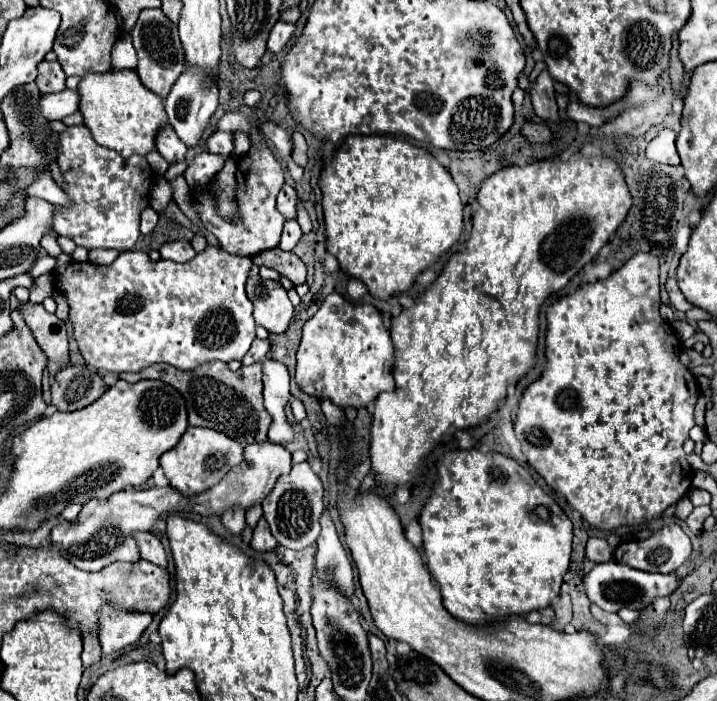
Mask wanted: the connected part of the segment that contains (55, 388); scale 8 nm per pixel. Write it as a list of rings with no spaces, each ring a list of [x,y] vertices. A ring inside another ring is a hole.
[[[68,365],[60,369],[52,383],[52,405],[58,411],[78,411],[106,393],[108,385],[96,369],[88,365]]]

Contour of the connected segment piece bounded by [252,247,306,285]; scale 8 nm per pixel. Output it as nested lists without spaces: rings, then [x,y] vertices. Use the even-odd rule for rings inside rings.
[[[272,249],[272,251],[262,251],[260,255],[252,257],[254,265],[264,265],[274,271],[278,271],[282,277],[290,279],[294,285],[302,285],[306,281],[306,265],[302,259],[290,251],[282,249]]]

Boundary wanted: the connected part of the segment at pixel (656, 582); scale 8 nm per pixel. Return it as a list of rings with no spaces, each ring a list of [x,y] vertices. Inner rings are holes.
[[[616,561],[596,563],[594,569],[584,575],[584,591],[586,591],[588,599],[594,605],[598,605],[600,609],[612,611],[612,613],[620,611],[622,607],[626,607],[626,609],[642,609],[648,603],[652,603],[656,597],[670,595],[678,585],[680,585],[680,579],[674,573],[662,575],[662,573],[638,571],[638,569],[632,569],[632,567],[616,563]]]

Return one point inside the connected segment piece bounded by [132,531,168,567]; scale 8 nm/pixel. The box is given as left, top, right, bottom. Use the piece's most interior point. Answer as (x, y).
(151, 549)

